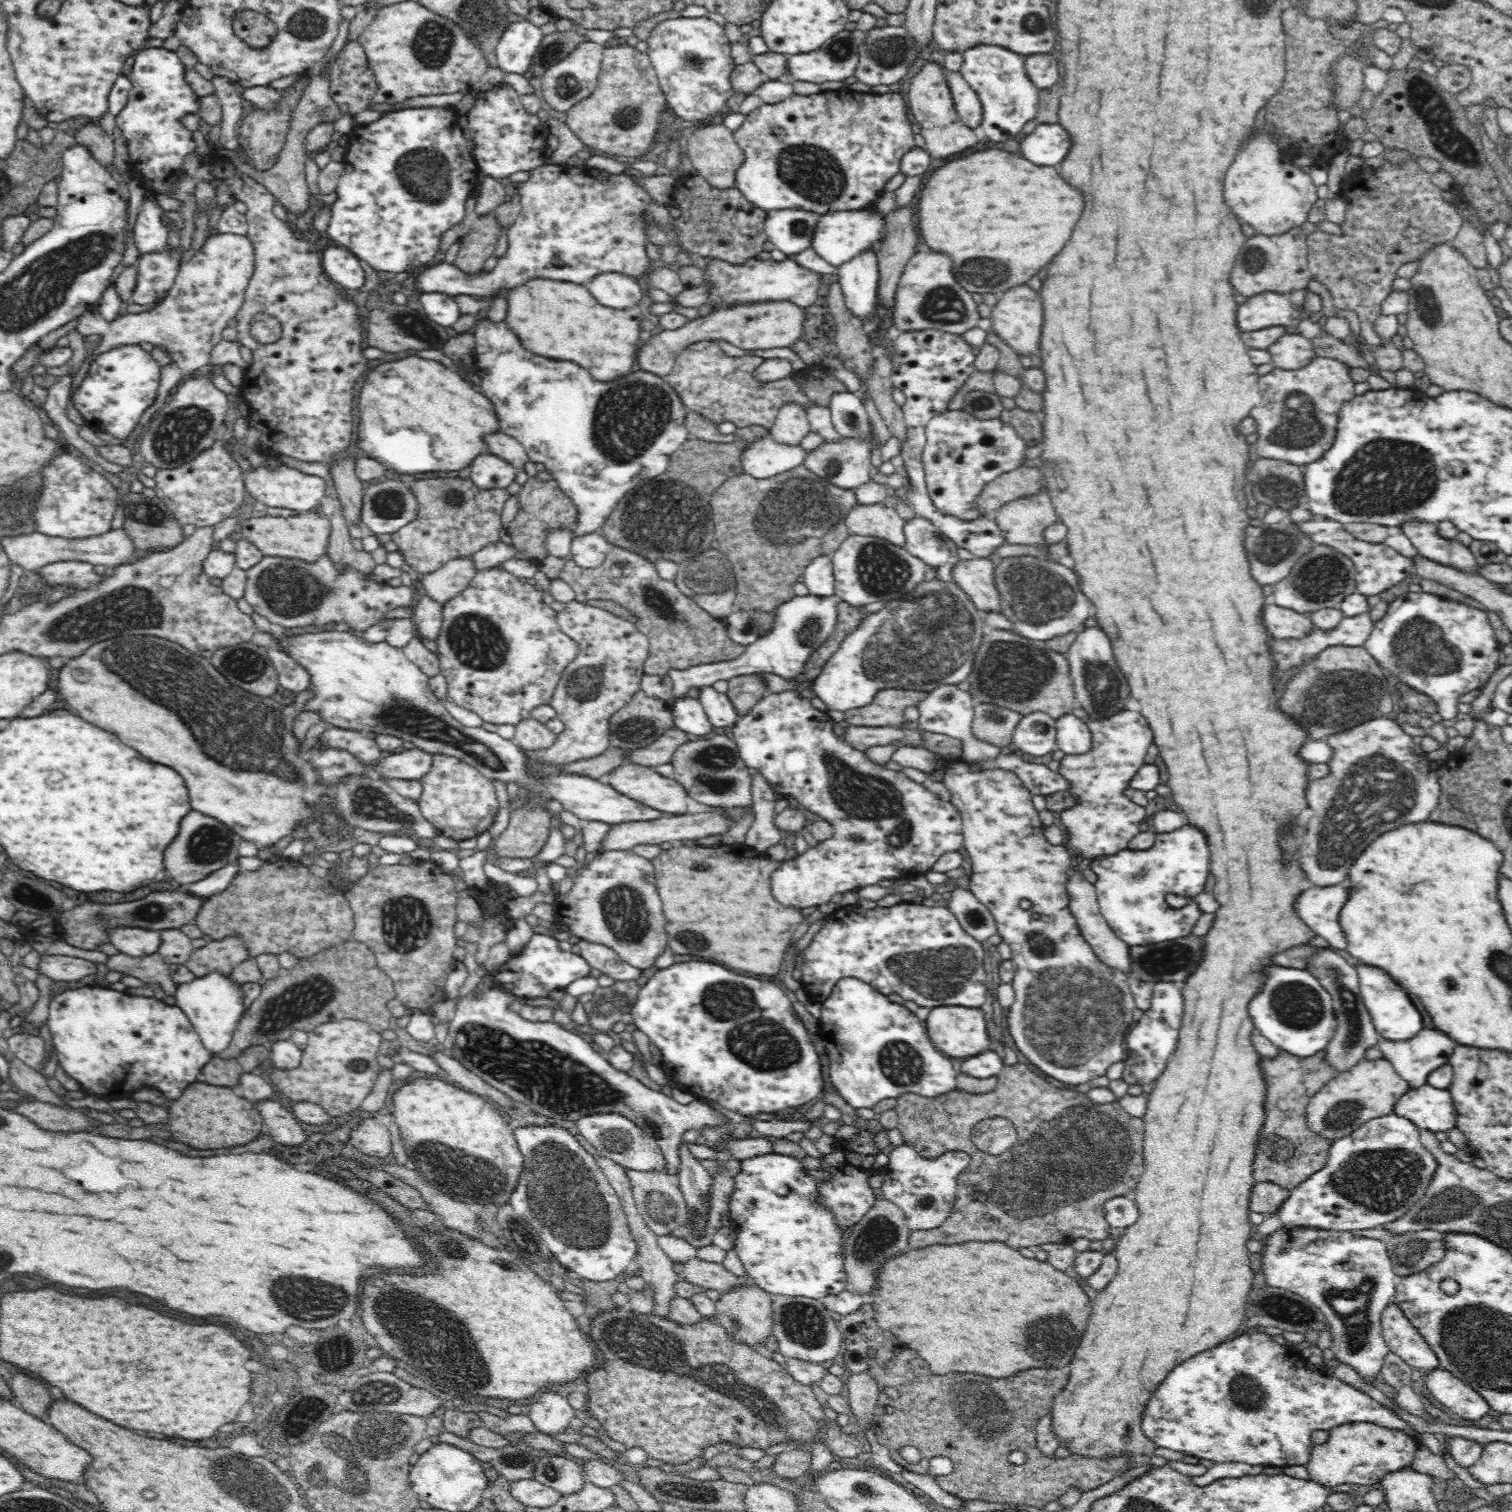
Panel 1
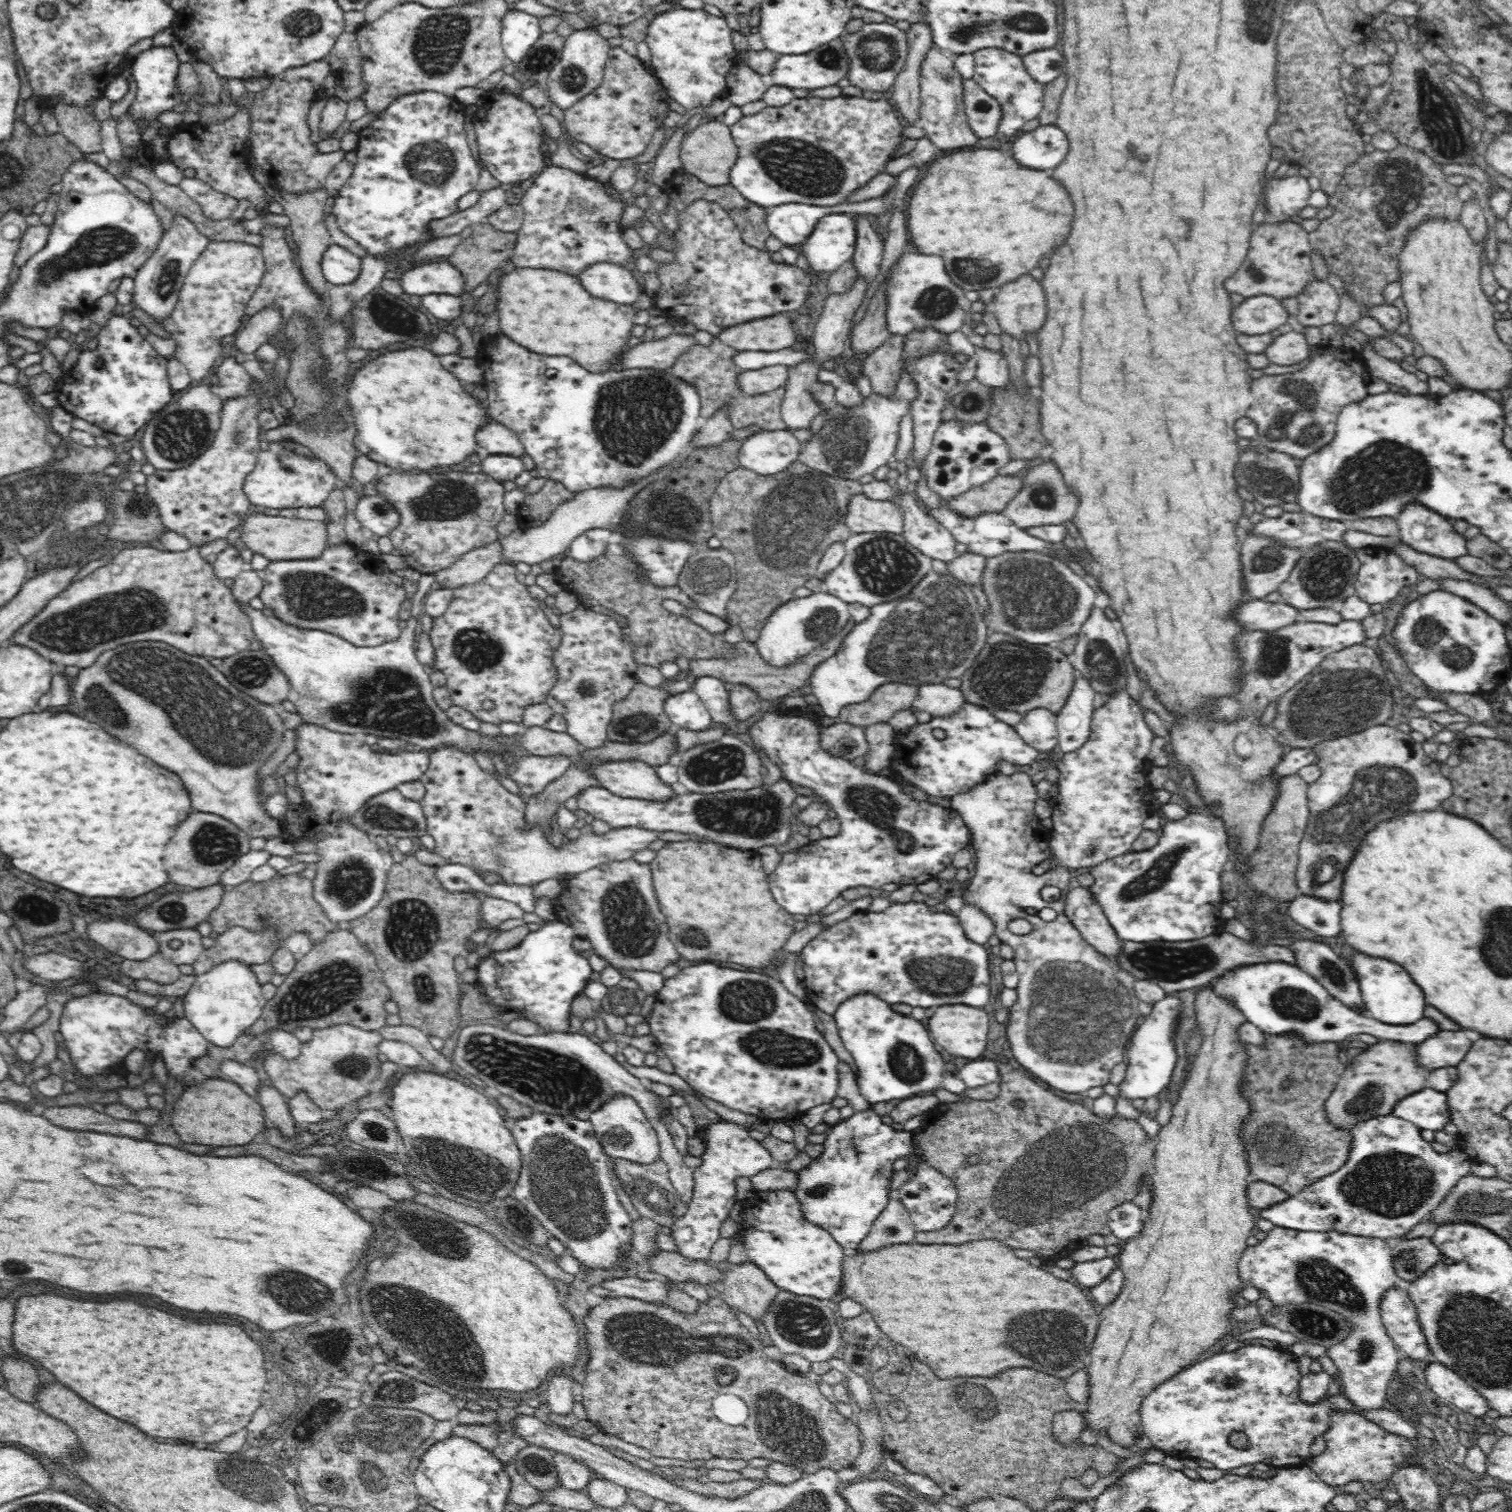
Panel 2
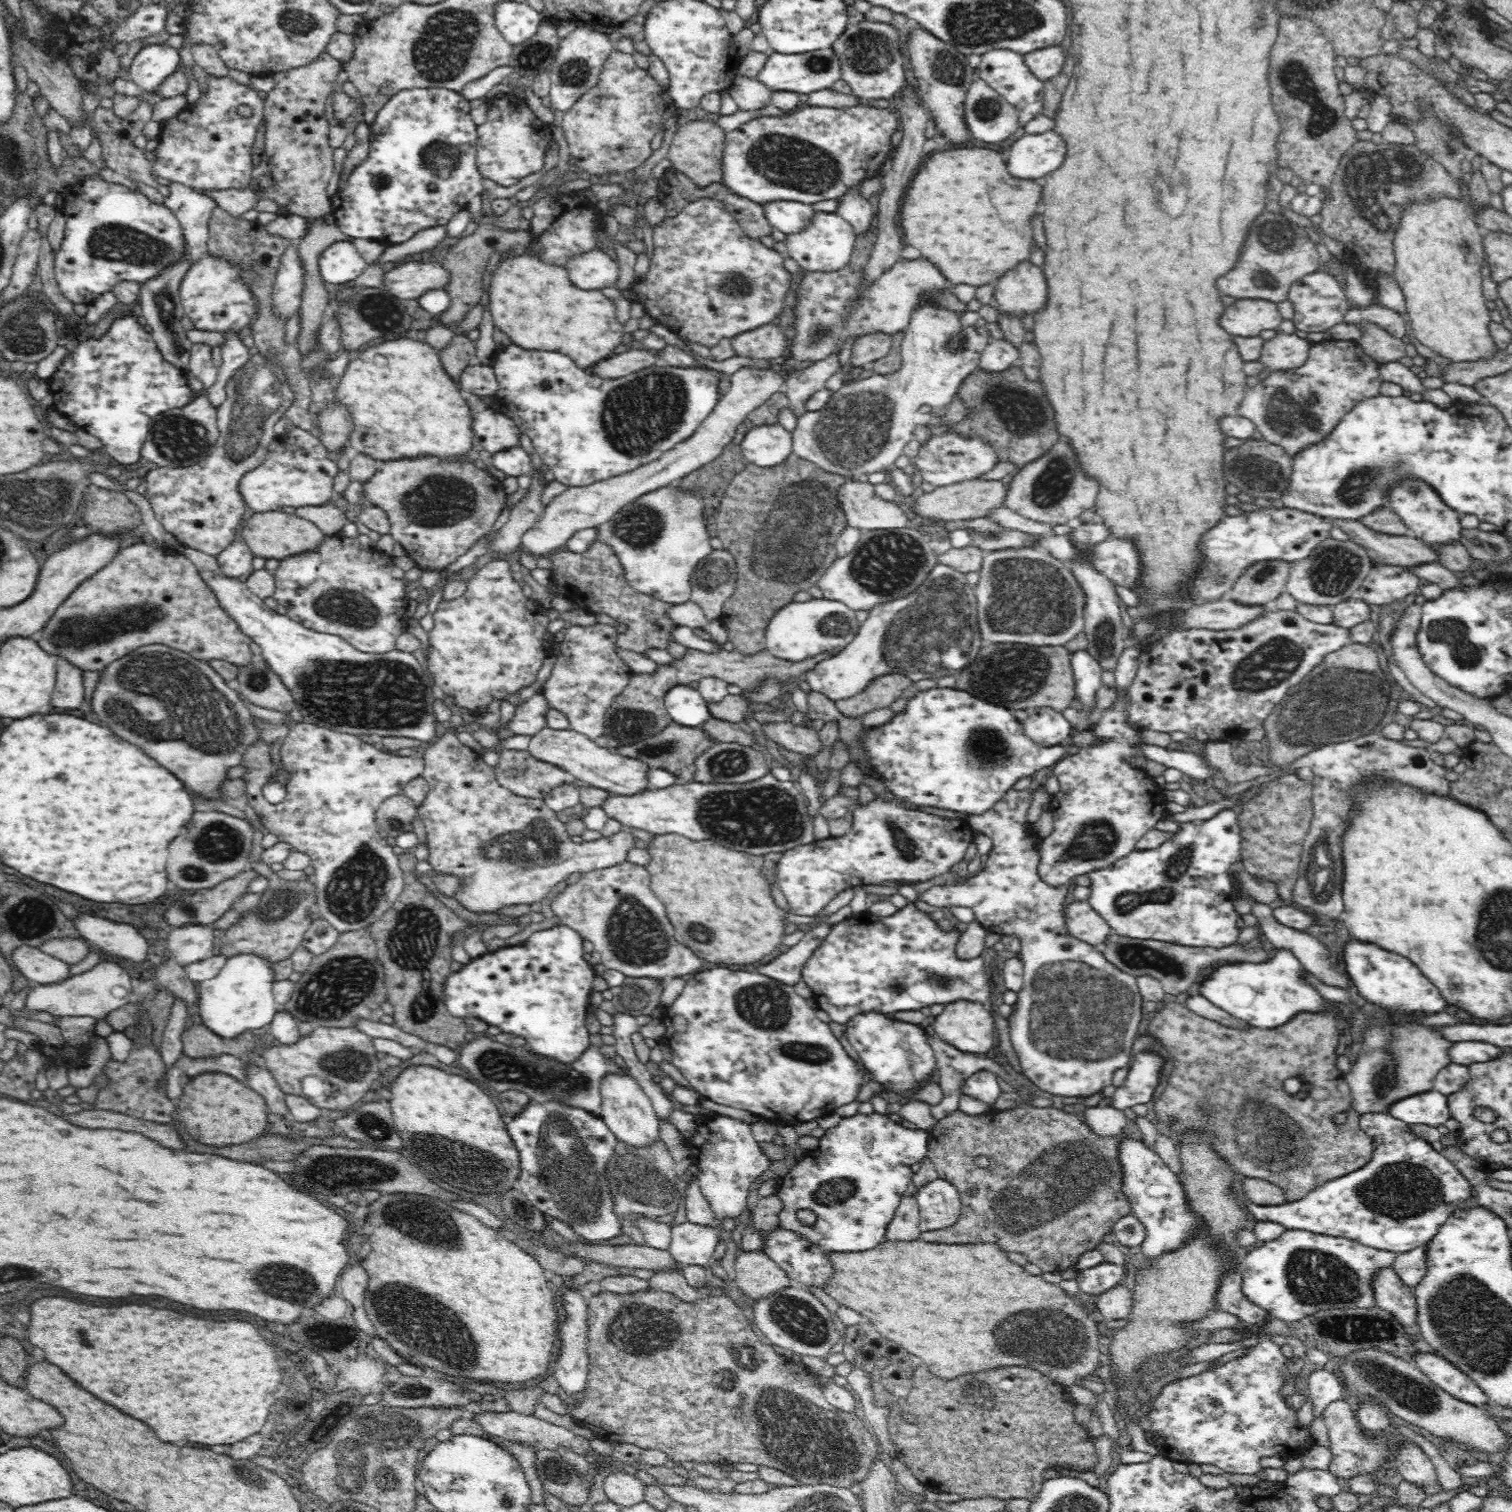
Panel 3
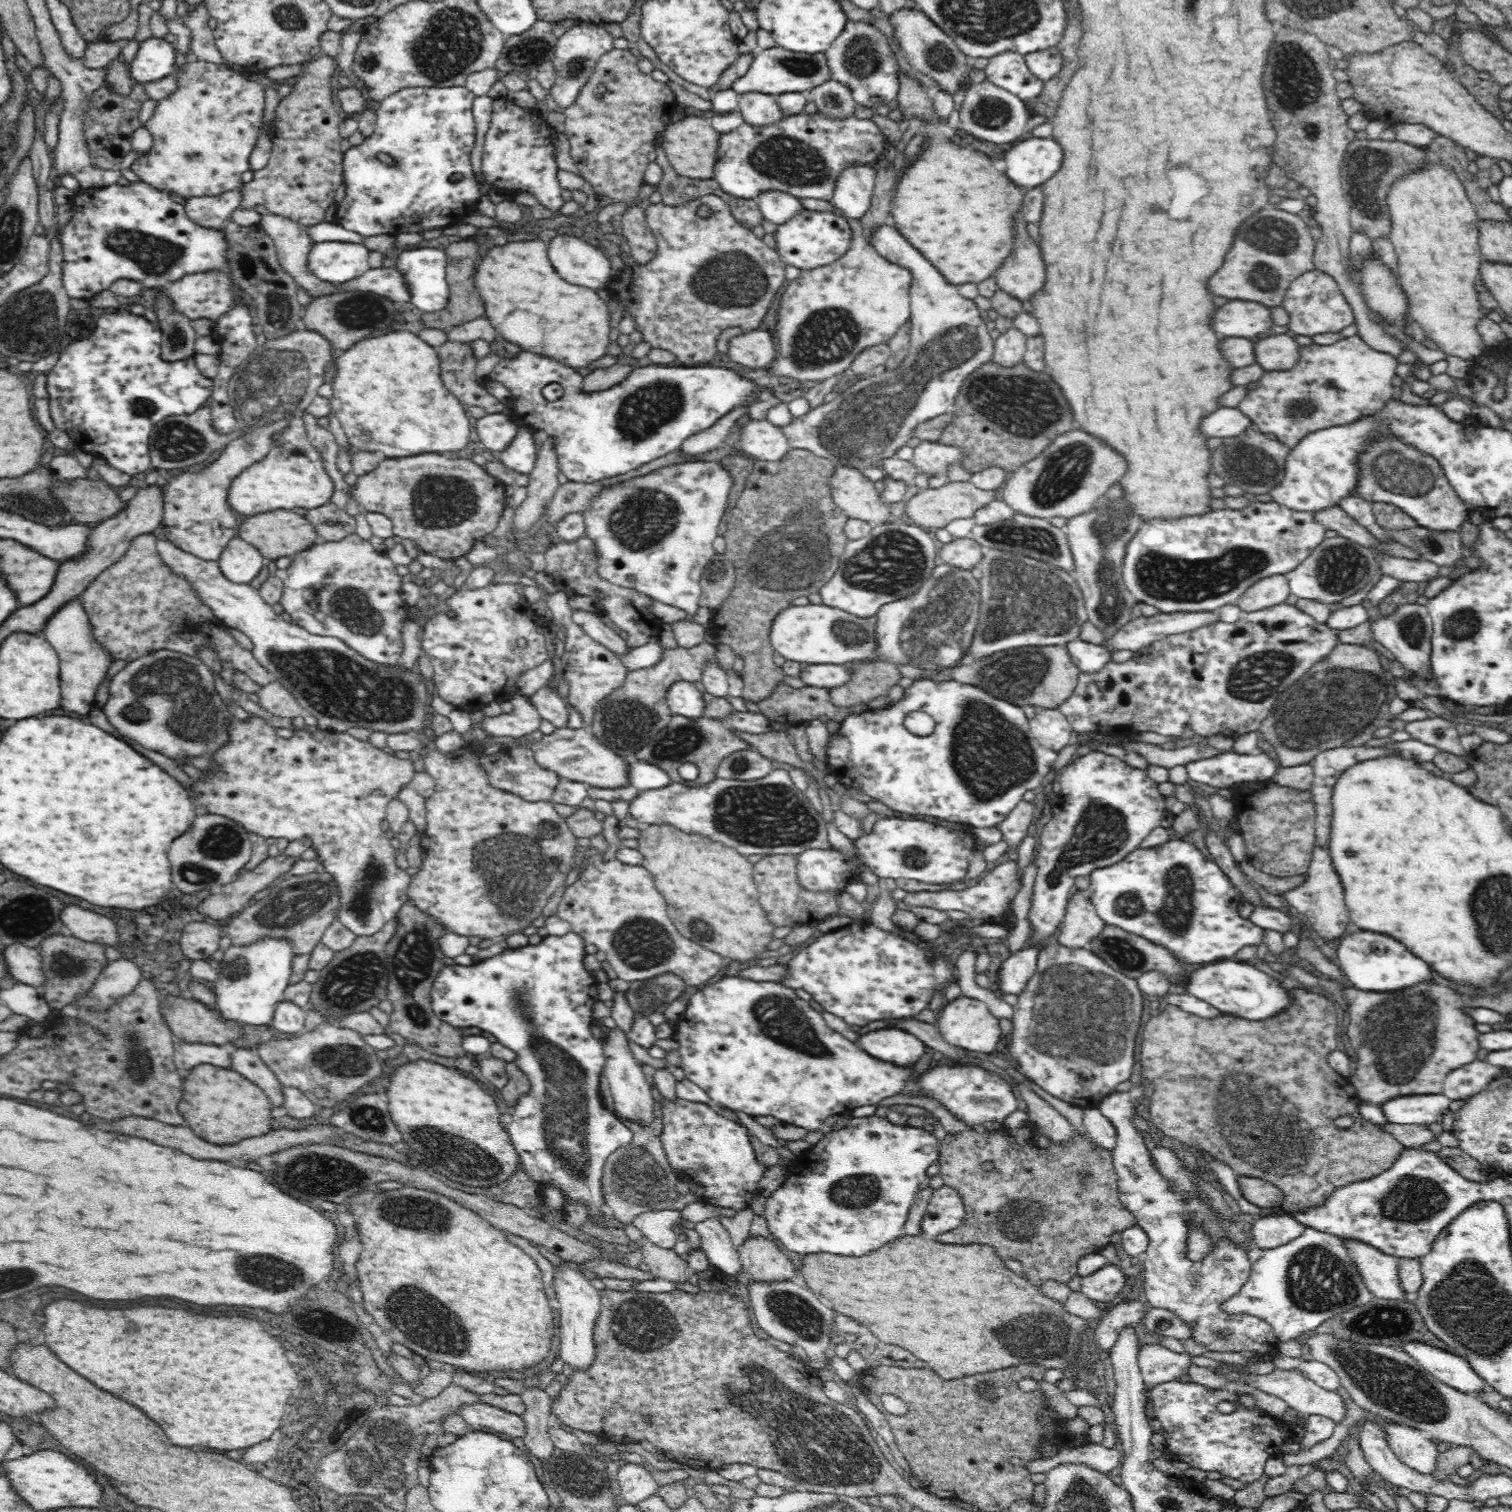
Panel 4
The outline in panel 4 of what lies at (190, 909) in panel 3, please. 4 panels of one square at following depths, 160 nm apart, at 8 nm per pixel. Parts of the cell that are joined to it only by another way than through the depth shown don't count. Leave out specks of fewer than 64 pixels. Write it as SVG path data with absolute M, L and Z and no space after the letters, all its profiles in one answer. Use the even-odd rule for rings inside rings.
M282 852L277 857L268 857L256 868L240 872L234 881L212 891L212 896L205 898L198 906L198 912L216 921L226 916L234 916L247 906L256 892L268 888L277 877L284 876L286 872L289 874L296 860L299 860L299 857Z

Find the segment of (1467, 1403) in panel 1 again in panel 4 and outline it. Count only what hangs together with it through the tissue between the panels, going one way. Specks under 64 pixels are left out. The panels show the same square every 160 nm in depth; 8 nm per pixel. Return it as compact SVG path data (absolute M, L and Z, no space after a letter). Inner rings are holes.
M1420 1342L1404 1344L1404 1351L1436 1379L1460 1392L1477 1395L1485 1387L1482 1377L1458 1355Z

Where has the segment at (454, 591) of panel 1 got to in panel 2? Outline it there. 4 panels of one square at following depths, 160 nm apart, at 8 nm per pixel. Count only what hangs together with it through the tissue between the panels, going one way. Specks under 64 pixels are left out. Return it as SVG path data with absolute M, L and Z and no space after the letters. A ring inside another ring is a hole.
M496 541L492 545L480 547L464 554L449 568L435 572L435 582L438 582L442 589L456 590L460 586L480 582L492 569L503 562L501 542Z

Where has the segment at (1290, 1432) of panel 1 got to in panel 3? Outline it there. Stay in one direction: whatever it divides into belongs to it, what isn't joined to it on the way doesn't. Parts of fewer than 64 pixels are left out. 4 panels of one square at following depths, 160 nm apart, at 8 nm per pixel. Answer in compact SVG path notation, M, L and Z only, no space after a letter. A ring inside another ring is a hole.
M1261 1332L1258 1343L1249 1348L1246 1356L1237 1357L1214 1372L1201 1372L1198 1376L1163 1386L1158 1396L1150 1401L1147 1412L1151 1420L1150 1432L1159 1449L1159 1456L1170 1461L1212 1464L1222 1468L1225 1473L1247 1475L1256 1475L1261 1469L1262 1458L1280 1457L1286 1461L1300 1458L1315 1441L1310 1436L1310 1430L1298 1424L1296 1412L1290 1410L1280 1396L1282 1382L1288 1374L1288 1360L1280 1345Z

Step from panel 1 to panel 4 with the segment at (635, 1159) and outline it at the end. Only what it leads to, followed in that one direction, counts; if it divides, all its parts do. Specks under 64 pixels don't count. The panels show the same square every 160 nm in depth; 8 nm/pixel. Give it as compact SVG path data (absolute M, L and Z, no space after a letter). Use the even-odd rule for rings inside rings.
M617 1027L608 1032L605 1040L607 1041L603 1044L603 1050L605 1051L606 1068L604 1068L602 1076L608 1080L608 1086L614 1100L614 1114L624 1122L634 1121L640 1125L649 1125L654 1116L656 1101L652 1098L652 1088L642 1072L642 1065L634 1058L632 1050L628 1047L627 1034Z

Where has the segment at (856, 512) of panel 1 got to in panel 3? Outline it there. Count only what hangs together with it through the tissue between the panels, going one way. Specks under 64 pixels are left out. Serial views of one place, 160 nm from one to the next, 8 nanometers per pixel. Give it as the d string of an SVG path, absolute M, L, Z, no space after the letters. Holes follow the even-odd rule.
M850 478L841 486L838 500L842 503L842 510L846 515L848 526L858 529L861 532L870 530L888 530L909 527L910 520L904 515L902 508L894 501L890 502L881 499L874 492L874 485L867 482L860 482L858 479Z

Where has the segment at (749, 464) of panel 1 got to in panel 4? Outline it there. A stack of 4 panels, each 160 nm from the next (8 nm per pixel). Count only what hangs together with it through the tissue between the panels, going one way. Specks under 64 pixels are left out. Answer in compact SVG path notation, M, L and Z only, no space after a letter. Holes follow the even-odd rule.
M751 419L743 426L738 445L757 460L770 460L770 462L780 461L791 448L781 427L767 419Z

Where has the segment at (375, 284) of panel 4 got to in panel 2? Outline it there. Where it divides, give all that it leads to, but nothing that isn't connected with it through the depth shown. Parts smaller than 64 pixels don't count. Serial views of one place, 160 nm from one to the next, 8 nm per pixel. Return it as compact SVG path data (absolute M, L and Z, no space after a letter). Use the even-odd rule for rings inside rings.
M432 259L401 274L403 292L414 296L457 296L465 292L462 273L446 259Z

